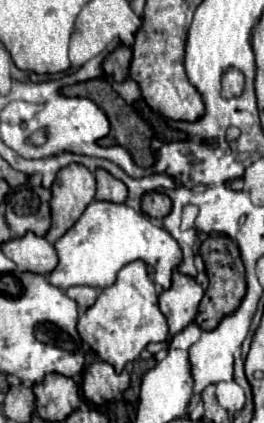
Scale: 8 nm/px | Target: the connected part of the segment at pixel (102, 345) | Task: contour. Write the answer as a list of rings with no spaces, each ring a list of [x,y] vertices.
[[[132,261],[118,273],[114,285],[100,291],[96,303],[78,319],[78,333],[102,361],[110,363],[118,373],[126,363],[134,361],[140,351],[154,341],[168,339],[168,325],[158,309],[158,291],[148,277],[144,261]]]

